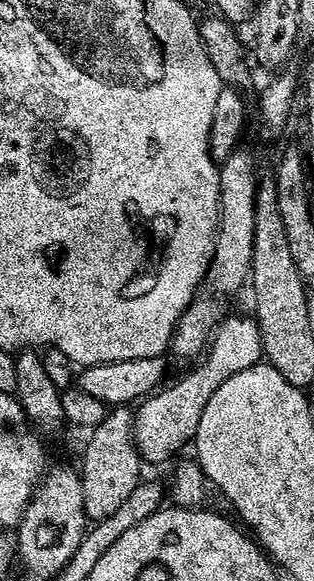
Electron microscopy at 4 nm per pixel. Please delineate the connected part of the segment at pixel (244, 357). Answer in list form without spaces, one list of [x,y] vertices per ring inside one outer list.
[[[250,314],[230,315],[219,320],[219,326],[199,361],[203,363],[196,362],[196,367],[188,375],[181,376],[172,387],[156,390],[134,408],[135,447],[146,462],[147,459],[151,463],[174,460],[180,454],[178,451],[194,440],[197,425],[201,425],[201,413],[205,413],[205,405],[209,405],[209,397],[213,397],[233,373],[241,373],[241,369],[249,369],[264,358],[261,333],[255,319]]]

